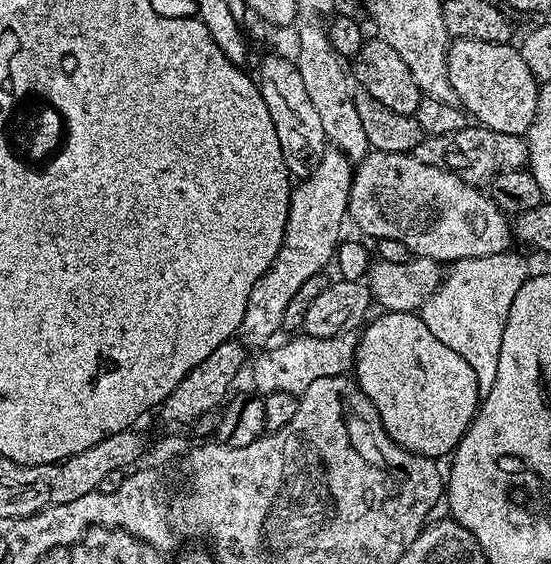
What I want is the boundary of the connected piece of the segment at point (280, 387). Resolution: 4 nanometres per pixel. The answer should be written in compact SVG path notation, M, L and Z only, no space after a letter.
M344 332L342 336L331 338L297 335L294 340L289 340L286 344L279 345L278 348L270 347L258 355L262 356L253 364L253 384L258 388L254 388L258 393L300 394L307 390L307 386L311 386L311 382L315 382L315 378L340 376L354 367L358 337L353 332Z

